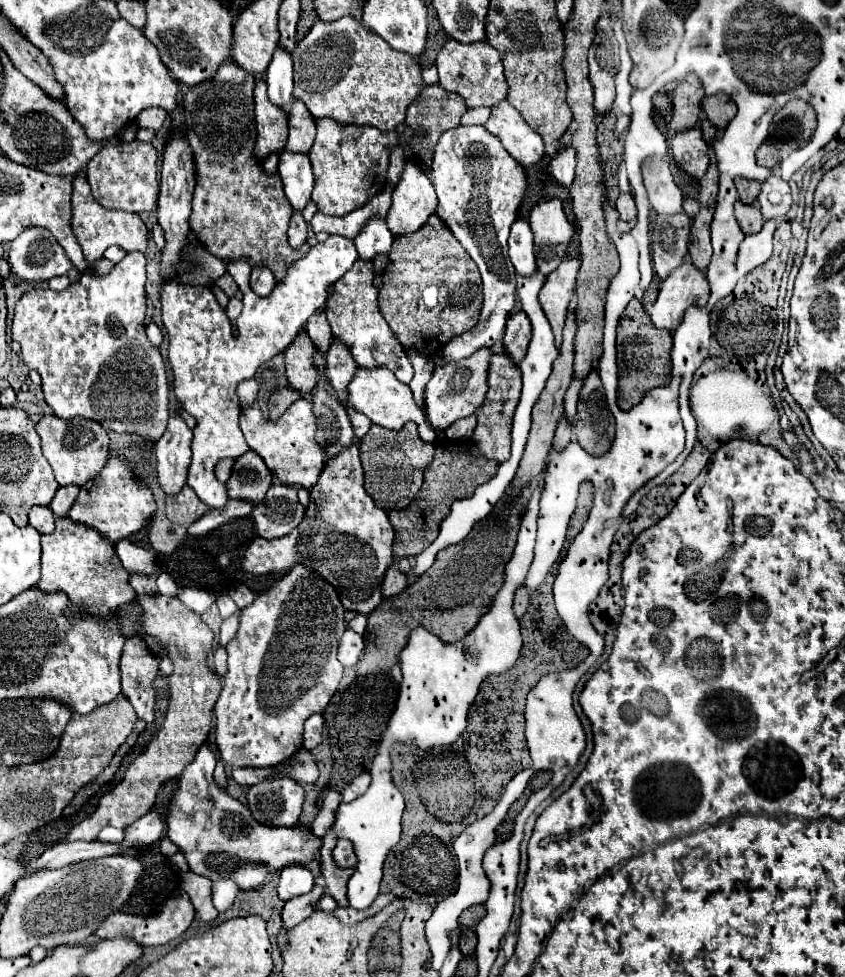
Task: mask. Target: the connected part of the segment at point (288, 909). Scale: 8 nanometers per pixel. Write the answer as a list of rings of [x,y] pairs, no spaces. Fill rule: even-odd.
[[[315,885],[309,893],[299,895],[299,897],[285,903],[285,907],[281,911],[281,923],[283,925],[281,925],[281,931],[277,935],[277,945],[279,945],[281,953],[287,951],[287,933],[289,933],[289,929],[299,925],[301,921],[305,921],[305,917],[309,917],[313,913],[315,903],[321,895],[323,895],[323,887]]]

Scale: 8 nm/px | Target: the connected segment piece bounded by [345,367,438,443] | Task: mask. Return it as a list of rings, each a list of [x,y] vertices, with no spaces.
[[[357,367],[355,377],[347,385],[347,401],[345,407],[351,407],[363,415],[367,415],[375,425],[381,425],[391,431],[399,431],[407,421],[415,421],[418,426],[418,433],[421,439],[427,443],[438,441],[434,428],[427,422],[417,403],[413,401],[413,393],[409,385],[401,383],[389,369],[363,369]]]

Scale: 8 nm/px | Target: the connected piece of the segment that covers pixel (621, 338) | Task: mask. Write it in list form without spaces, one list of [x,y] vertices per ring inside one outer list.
[[[633,299],[621,315],[621,323],[617,327],[617,361],[619,361],[619,389],[617,389],[617,405],[621,409],[631,409],[641,401],[643,393],[653,387],[667,385],[671,379],[671,333],[659,331],[643,305]]]

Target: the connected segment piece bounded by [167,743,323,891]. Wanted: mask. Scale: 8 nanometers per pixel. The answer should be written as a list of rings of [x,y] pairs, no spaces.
[[[203,743],[191,765],[181,775],[179,789],[169,803],[167,837],[185,853],[189,869],[211,881],[231,879],[241,891],[259,889],[273,873],[289,865],[307,865],[317,859],[323,841],[313,835],[311,827],[301,823],[293,827],[263,825],[251,817],[241,801],[227,795],[213,783],[217,759],[207,743]]]

